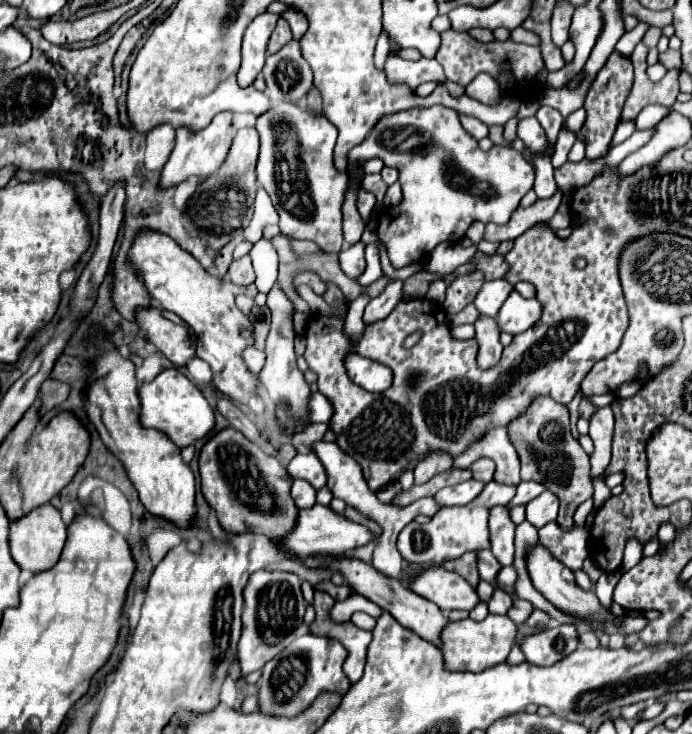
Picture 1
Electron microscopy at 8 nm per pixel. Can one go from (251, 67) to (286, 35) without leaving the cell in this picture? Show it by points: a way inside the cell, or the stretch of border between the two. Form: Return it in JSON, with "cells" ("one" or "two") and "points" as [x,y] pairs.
{"cells":"two","points":[[267,55],[267,45],[270,36],[272,35],[272,32],[274,31],[274,28],[276,28],[278,20],[281,17]]}

